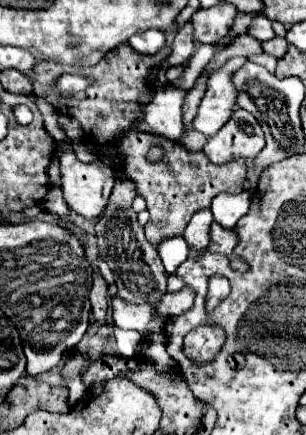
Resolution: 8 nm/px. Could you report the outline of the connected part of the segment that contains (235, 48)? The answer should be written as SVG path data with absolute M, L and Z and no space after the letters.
M243 35L243 37L237 37L229 47L215 53L215 57L211 59L211 63L207 67L221 67L221 63L225 63L225 59L231 59L231 57L237 57L237 55L249 57L253 53L263 53L261 41L255 41L251 35Z

